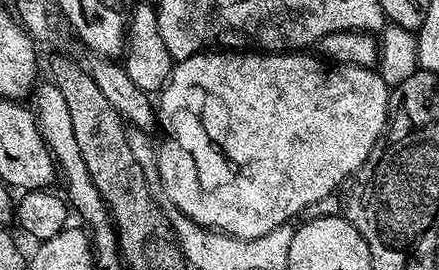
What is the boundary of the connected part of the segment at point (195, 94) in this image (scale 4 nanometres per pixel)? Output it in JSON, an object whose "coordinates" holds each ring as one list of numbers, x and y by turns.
{"coordinates":[[200,52,176,61,171,78,157,98,157,122,167,133,167,139,158,143,159,174,161,190,167,193,172,207,208,231,219,231,229,237,251,241,265,236,278,226,288,225,302,210,318,204,335,189,342,187,365,164,375,143,387,129,387,99,389,88,374,69,357,66,328,64,322,57,310,58,307,52]]}

